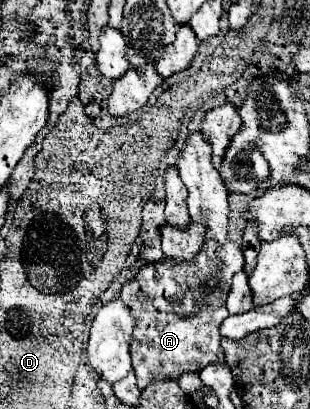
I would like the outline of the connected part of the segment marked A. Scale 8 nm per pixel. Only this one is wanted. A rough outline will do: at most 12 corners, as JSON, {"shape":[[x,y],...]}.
{"shape":[[235,242],[123,286],[137,386],[225,362]]}

